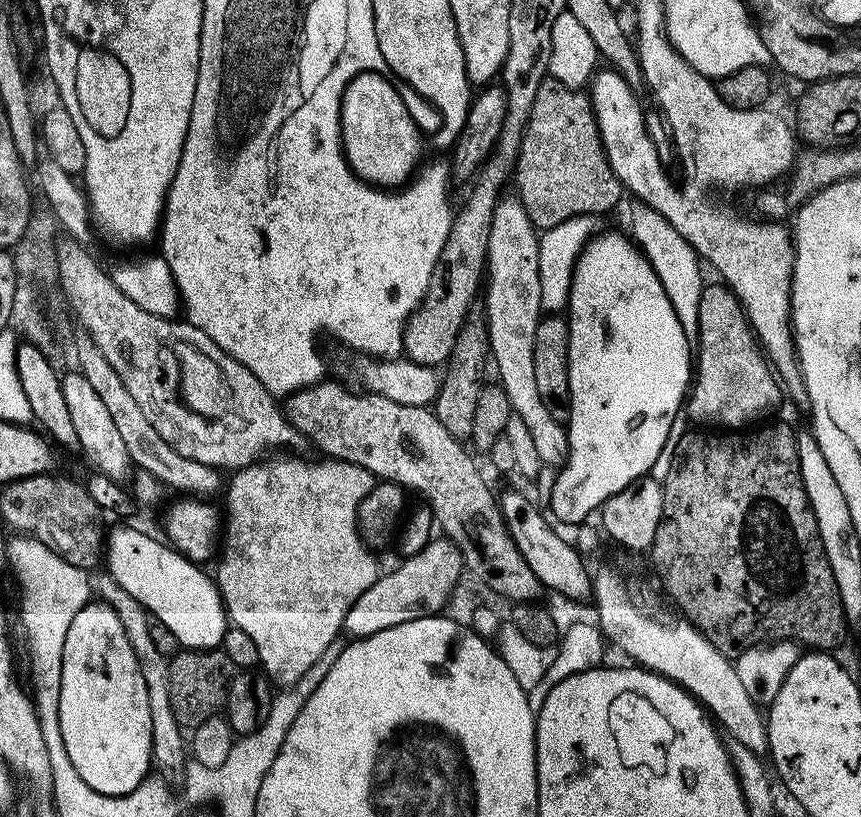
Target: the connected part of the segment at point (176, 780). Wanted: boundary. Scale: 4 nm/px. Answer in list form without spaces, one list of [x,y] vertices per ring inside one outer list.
[[[103,574],[97,580],[95,578],[94,592],[103,603],[112,607],[114,614],[118,614],[118,622],[122,622],[131,649],[134,650],[135,658],[138,660],[139,669],[142,670],[142,678],[145,679],[149,695],[153,767],[155,771],[157,768],[157,775],[166,784],[170,786],[181,785],[185,776],[185,766],[188,763],[188,746],[183,729],[174,718],[174,712],[170,707],[169,657],[159,653],[155,649],[154,642],[151,641],[148,612],[112,576]]]

